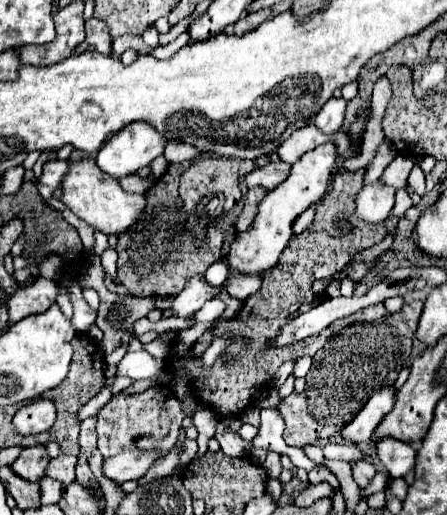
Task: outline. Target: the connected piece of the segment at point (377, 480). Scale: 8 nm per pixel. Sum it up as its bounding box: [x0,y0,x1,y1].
[361,472,389,498]

